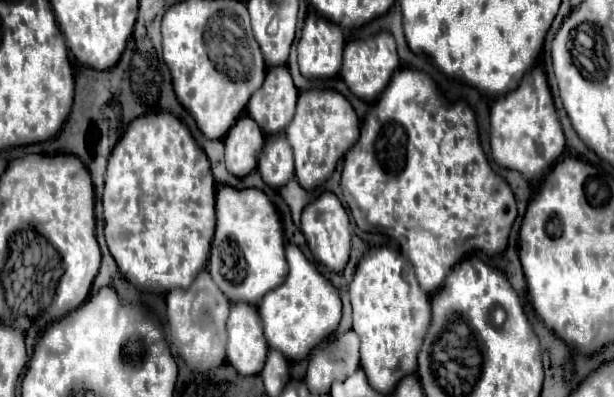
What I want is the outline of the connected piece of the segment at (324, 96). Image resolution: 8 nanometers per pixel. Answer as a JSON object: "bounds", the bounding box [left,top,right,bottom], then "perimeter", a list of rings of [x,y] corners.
{"bounds":[285,90,359,190],"perimeter":[[[307,90],[299,94],[297,114],[285,130],[295,152],[295,178],[305,190],[319,188],[333,174],[347,148],[359,140],[359,118],[351,104],[335,90]]]}

